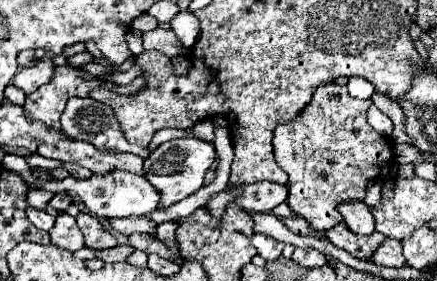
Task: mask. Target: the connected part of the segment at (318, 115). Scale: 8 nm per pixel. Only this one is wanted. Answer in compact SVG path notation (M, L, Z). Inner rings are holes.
M329 83L329 85L323 85L321 89L315 91L313 101L301 111L301 115L297 115L295 121L281 123L275 129L275 135L273 135L275 161L289 175L287 205L299 217L303 217L313 231L325 233L327 229L337 225L337 221L343 219L337 213L337 203L341 203L341 201L363 201L367 183L373 181L375 177L379 177L383 163L393 161L393 143L391 143L391 139L379 135L367 123L367 109L371 105L373 105L371 99L367 99L367 101L353 99L347 93L347 87Z

